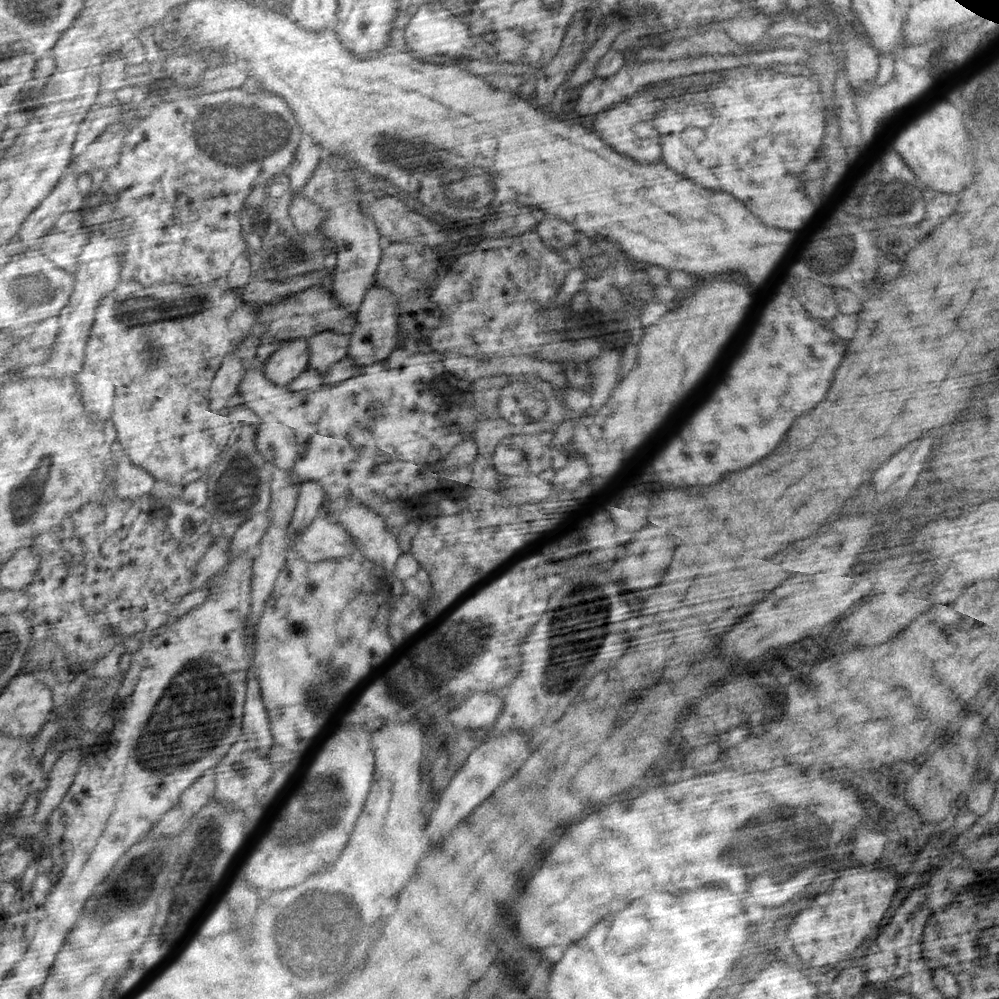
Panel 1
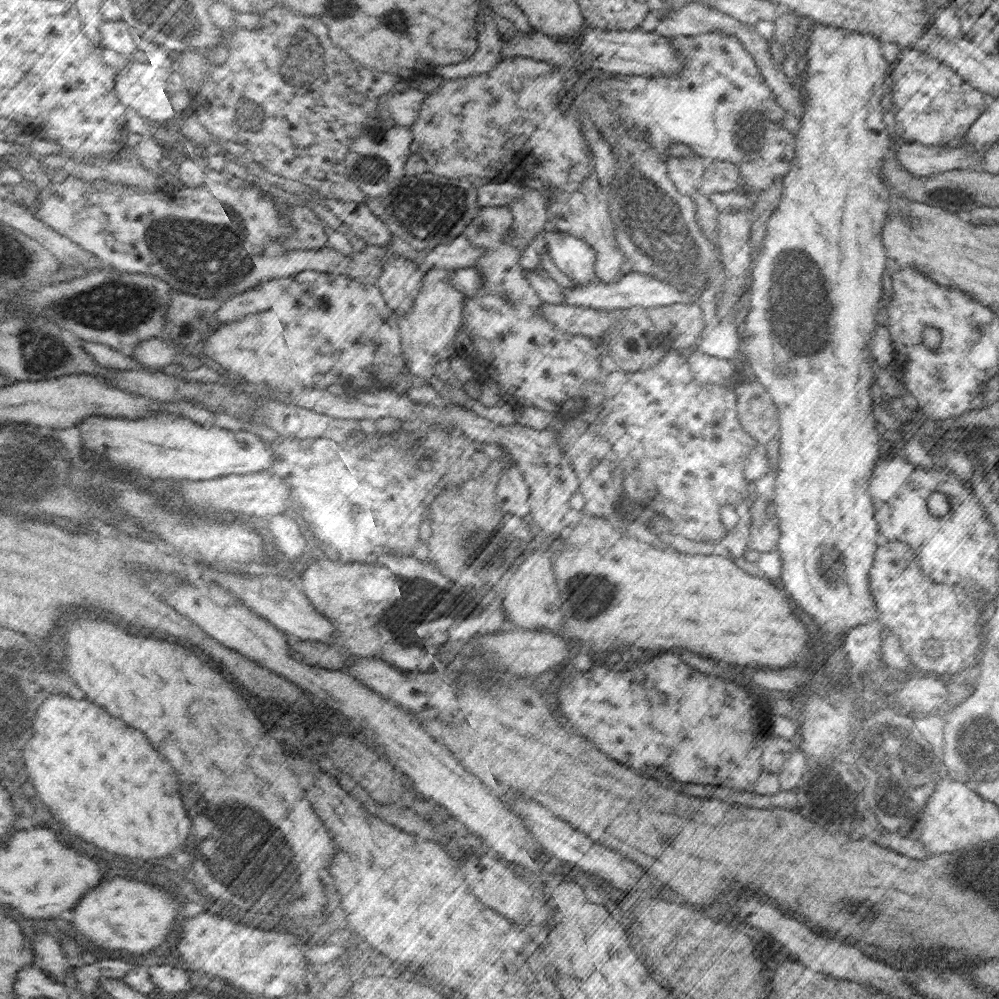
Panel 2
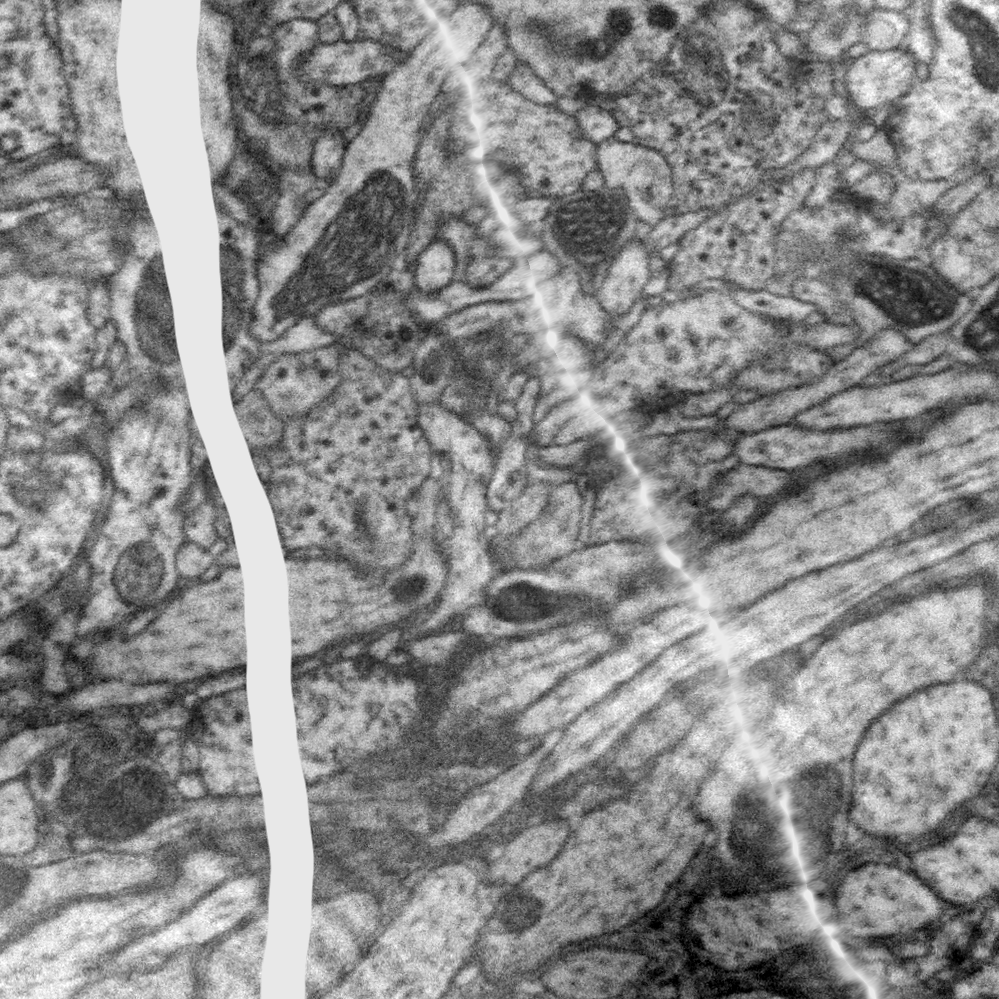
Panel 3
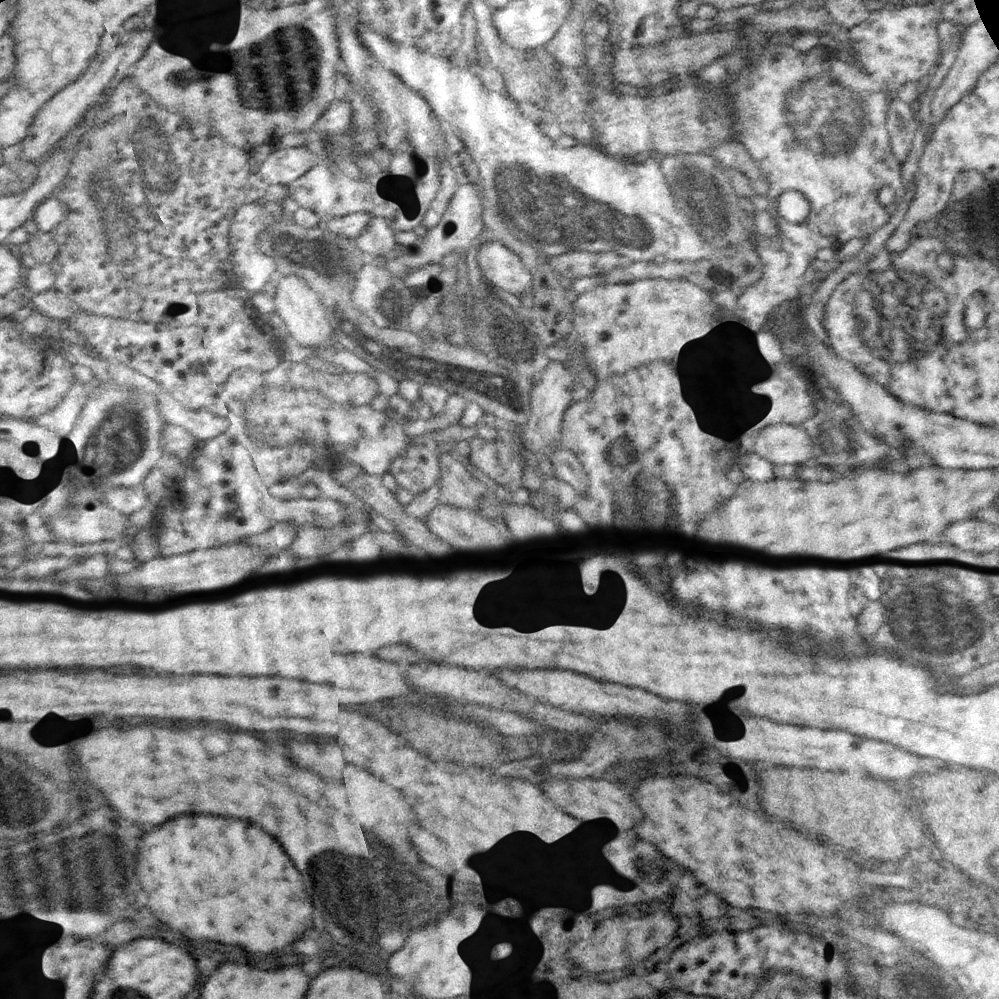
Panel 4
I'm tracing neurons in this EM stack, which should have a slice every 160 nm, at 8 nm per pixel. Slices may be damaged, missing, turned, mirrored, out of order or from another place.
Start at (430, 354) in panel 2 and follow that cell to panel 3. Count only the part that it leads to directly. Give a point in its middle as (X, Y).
(573, 312)

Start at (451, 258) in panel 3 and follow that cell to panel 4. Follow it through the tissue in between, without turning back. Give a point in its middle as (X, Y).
(497, 263)

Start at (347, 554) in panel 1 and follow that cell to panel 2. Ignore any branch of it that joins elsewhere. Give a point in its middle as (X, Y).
(400, 285)

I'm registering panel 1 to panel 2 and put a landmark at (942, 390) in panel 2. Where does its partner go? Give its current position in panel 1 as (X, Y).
(540, 44)

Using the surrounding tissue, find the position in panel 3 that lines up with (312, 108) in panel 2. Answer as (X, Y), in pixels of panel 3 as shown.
(697, 126)

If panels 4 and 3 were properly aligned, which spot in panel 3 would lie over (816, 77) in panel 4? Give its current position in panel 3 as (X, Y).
(9, 240)

